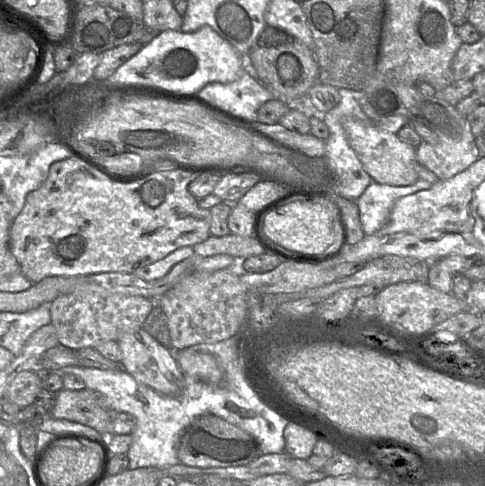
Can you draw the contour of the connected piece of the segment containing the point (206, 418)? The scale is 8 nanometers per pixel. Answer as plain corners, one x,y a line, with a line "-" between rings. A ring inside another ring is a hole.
203,414
195,417
180,433
177,444
179,462
190,467
228,468
248,465
262,453
258,441
235,424
213,415

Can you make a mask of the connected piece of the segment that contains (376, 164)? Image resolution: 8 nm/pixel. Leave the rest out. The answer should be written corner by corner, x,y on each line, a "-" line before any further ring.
353,117
342,118
348,142
373,182
392,186
408,186
418,180
416,148
399,139
397,134
382,130

